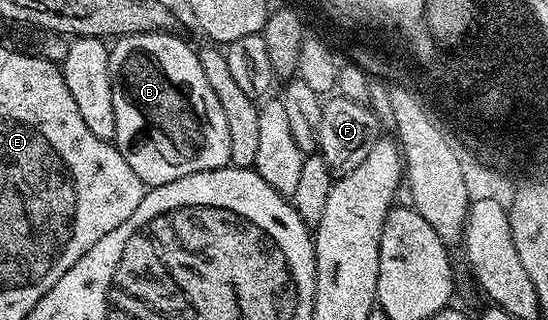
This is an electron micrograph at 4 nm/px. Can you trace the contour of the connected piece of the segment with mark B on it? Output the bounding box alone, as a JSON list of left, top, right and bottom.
[108,31,230,188]

